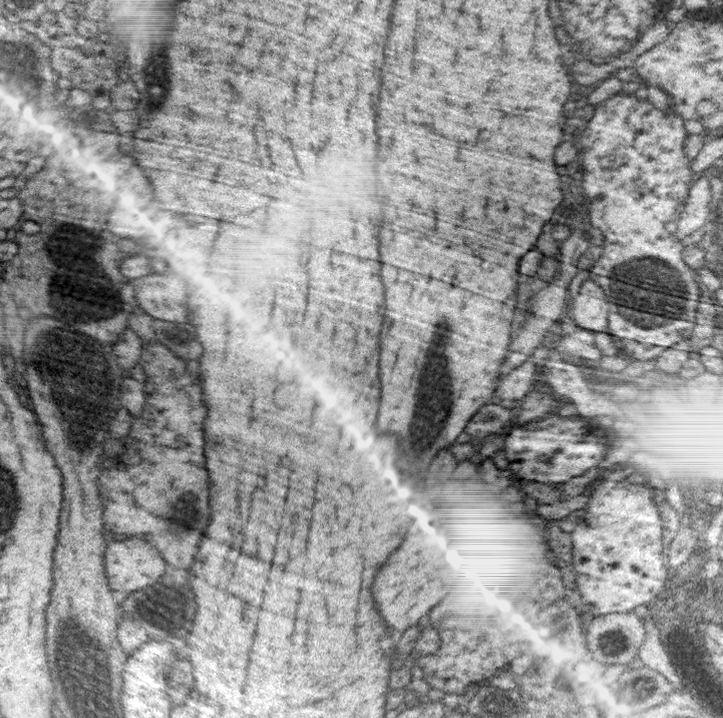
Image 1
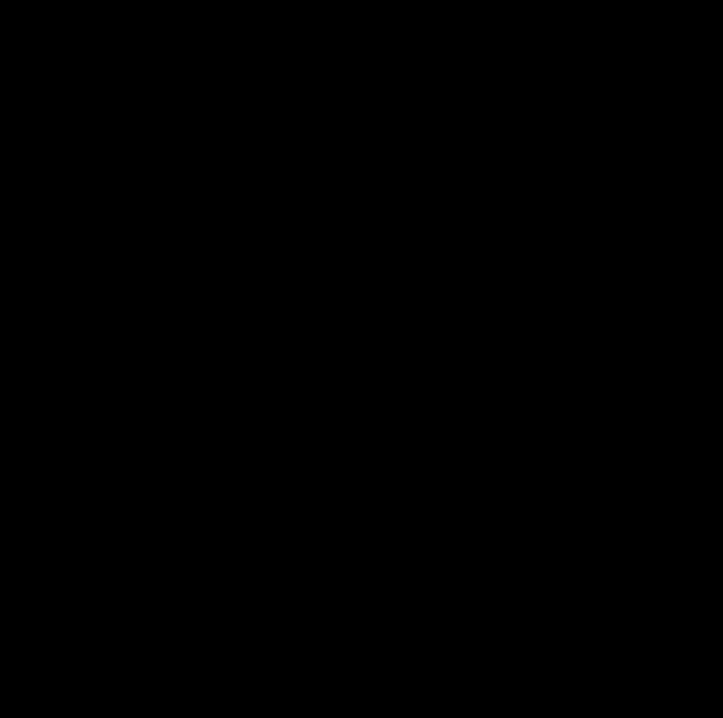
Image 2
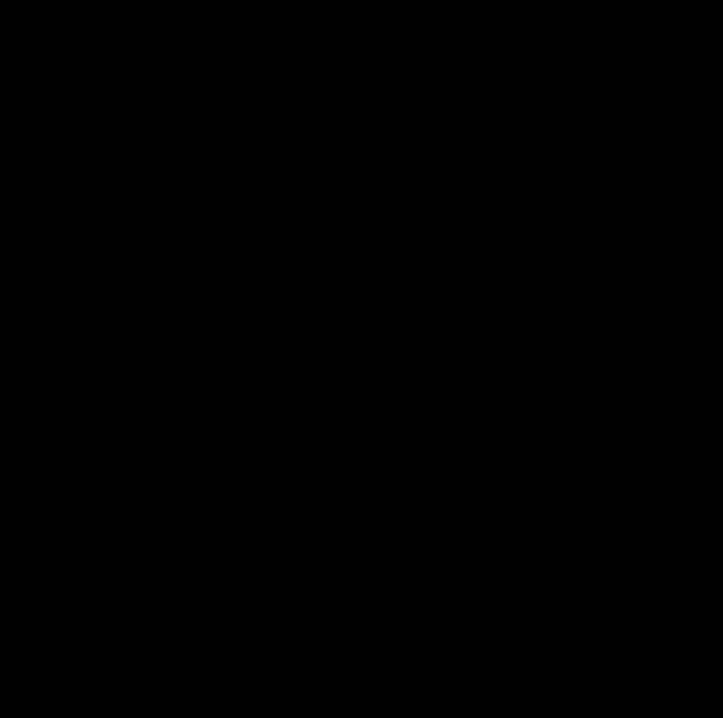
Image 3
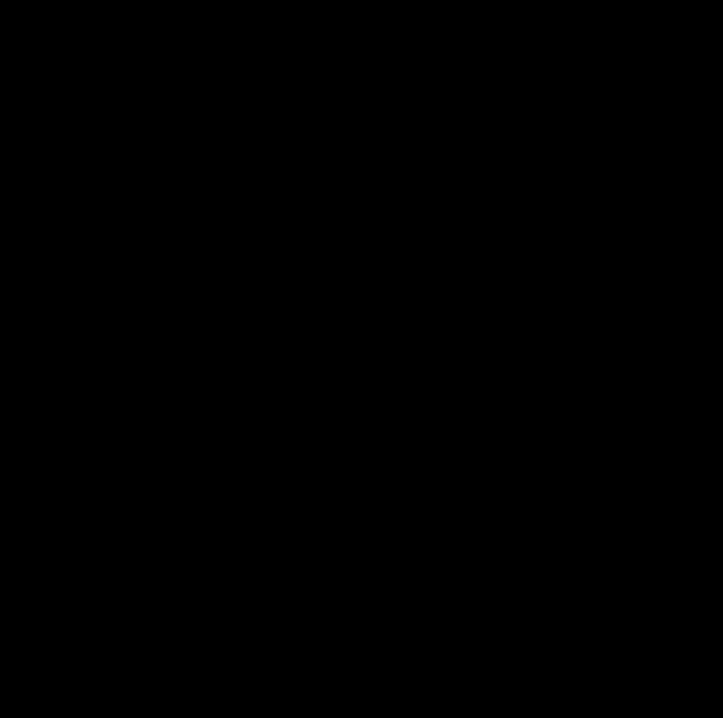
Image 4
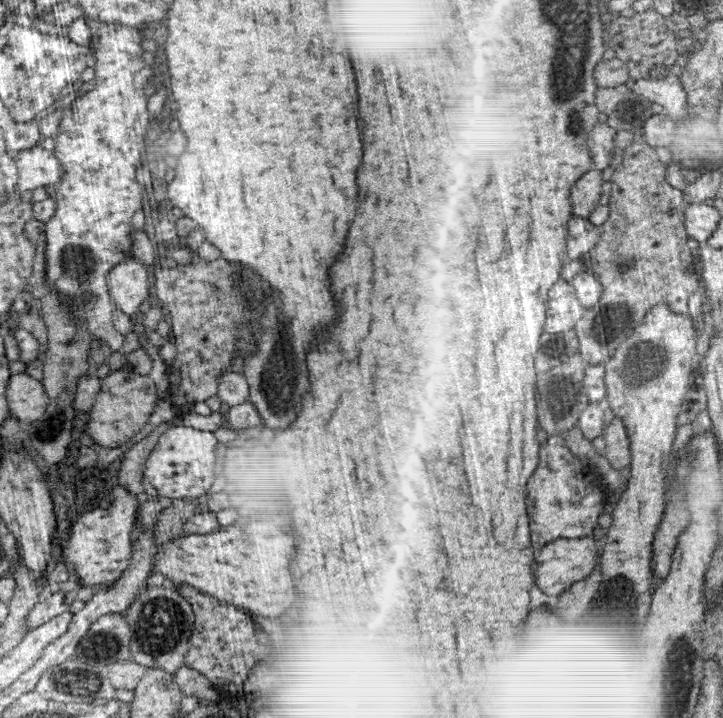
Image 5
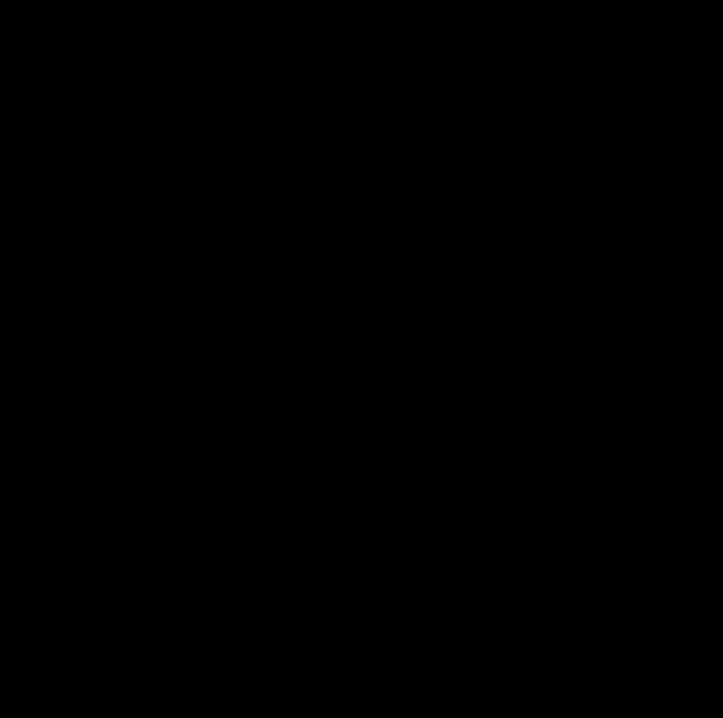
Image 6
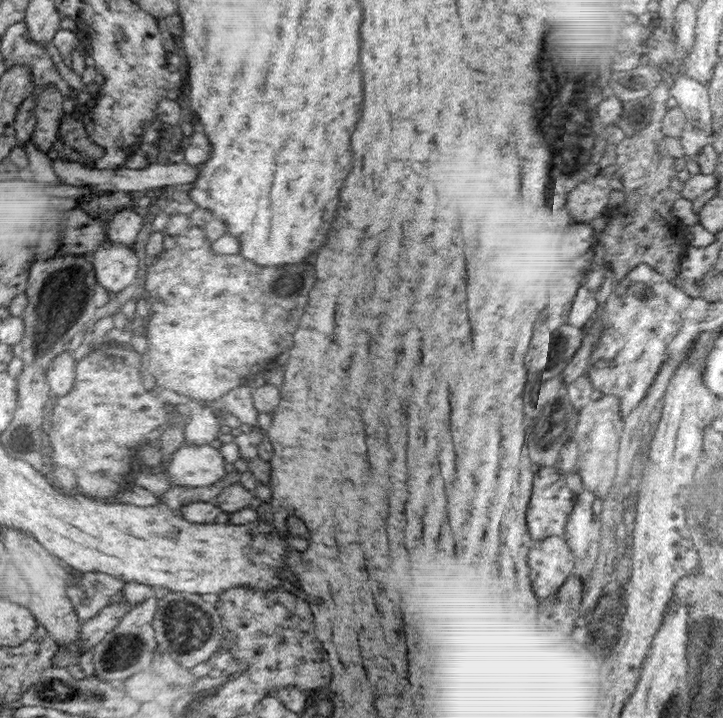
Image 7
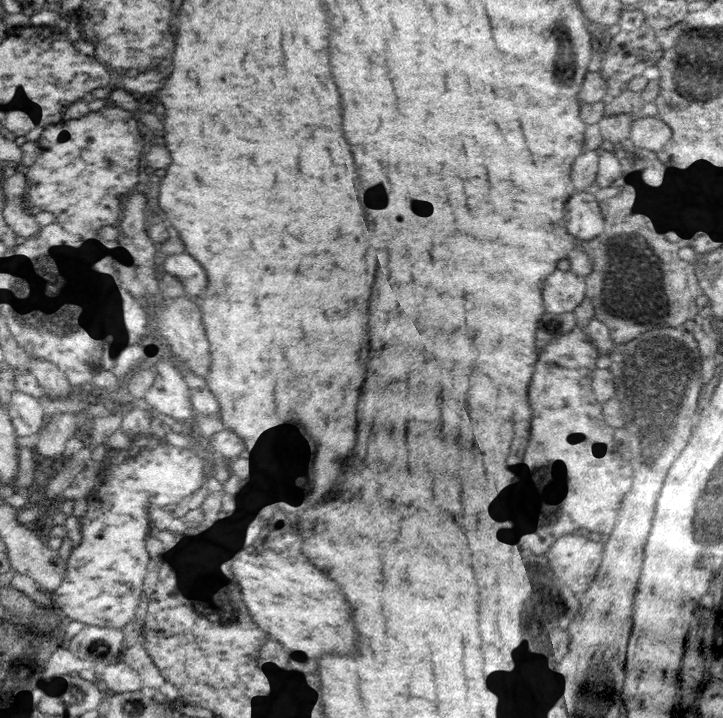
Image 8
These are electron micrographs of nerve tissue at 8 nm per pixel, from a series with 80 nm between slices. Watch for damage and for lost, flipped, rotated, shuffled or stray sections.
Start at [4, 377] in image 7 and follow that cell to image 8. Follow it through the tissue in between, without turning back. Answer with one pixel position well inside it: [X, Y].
[26, 413]

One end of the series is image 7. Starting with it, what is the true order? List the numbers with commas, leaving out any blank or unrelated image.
7, 5, 1, 8

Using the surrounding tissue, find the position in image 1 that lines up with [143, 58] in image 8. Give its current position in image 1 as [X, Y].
[593, 49]

